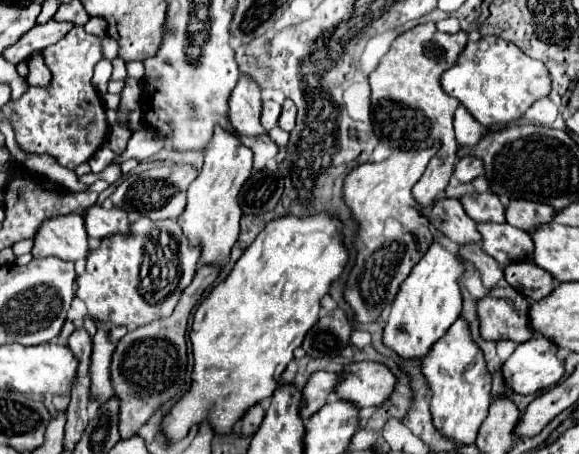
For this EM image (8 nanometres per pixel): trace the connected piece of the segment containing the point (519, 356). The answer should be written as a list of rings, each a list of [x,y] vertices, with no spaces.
[[[531,338],[515,348],[501,366],[505,384],[521,396],[541,392],[563,378],[563,360],[551,350],[547,338]]]

